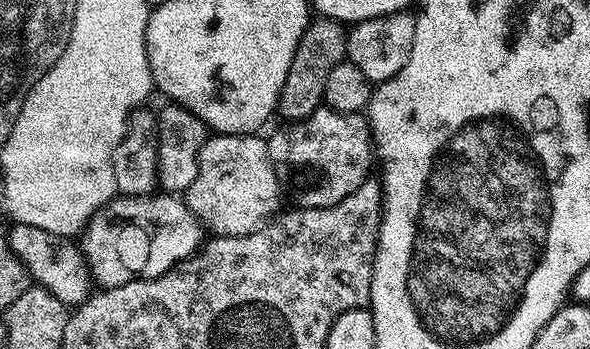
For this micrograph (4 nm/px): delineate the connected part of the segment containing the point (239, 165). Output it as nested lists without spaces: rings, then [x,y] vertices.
[[[258,134],[207,137],[196,180],[184,192],[186,207],[207,231],[214,230],[210,232],[223,238],[251,234],[267,225],[283,209],[282,198],[284,191],[270,159],[270,146]]]

